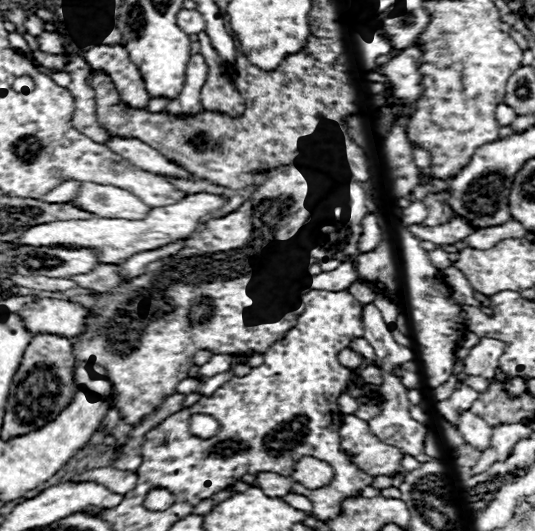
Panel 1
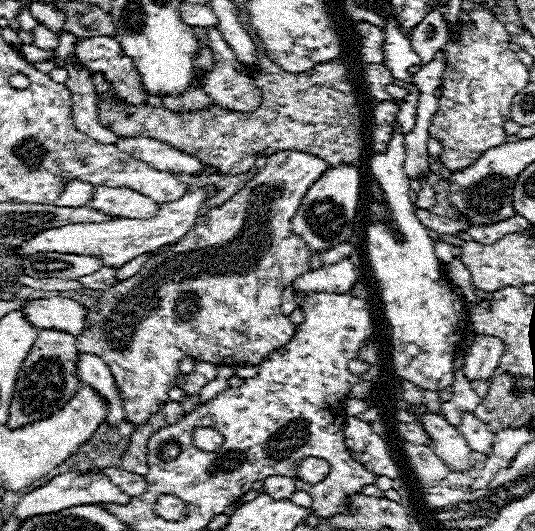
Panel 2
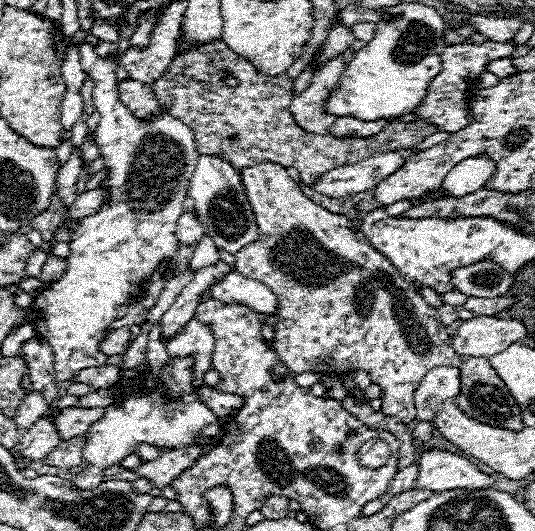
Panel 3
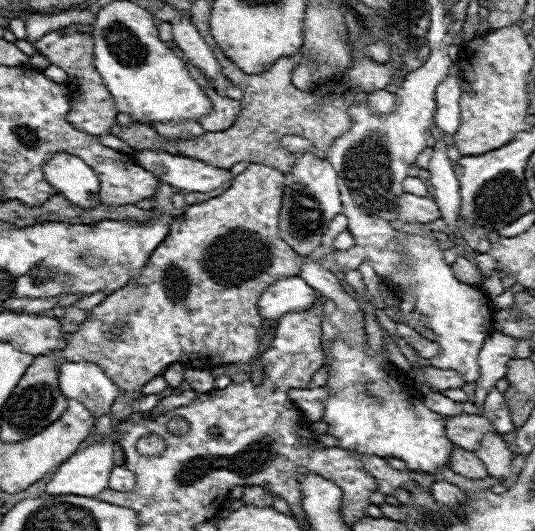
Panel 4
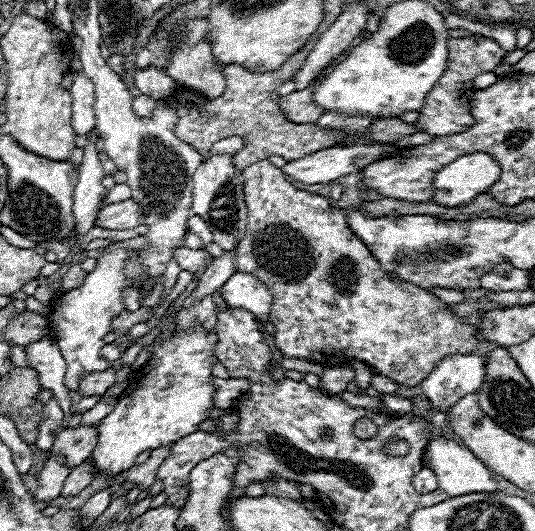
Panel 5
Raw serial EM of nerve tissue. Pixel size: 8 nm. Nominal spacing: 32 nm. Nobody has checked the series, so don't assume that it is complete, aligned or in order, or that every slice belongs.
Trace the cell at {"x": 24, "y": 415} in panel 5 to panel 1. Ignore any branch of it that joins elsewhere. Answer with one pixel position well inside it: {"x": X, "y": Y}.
{"x": 492, "y": 405}

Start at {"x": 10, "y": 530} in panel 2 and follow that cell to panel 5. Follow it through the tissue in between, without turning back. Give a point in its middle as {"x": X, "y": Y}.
{"x": 457, "y": 471}

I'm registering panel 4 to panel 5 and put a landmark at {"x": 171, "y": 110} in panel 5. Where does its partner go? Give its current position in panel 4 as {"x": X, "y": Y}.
{"x": 351, "y": 103}

